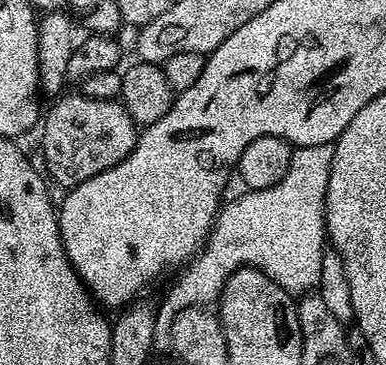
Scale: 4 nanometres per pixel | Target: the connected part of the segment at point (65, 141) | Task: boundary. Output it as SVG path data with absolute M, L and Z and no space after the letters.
M75 91L72 97L60 96L51 105L51 110L46 110L41 121L43 129L43 142L41 148L45 155L45 163L48 164L46 176L52 182L61 184L66 190L75 185L85 183L85 179L93 179L93 175L101 175L101 171L109 171L121 159L125 159L133 151L133 147L139 142L140 130L135 120L129 115L129 111L118 100L93 99L84 97L82 92Z

